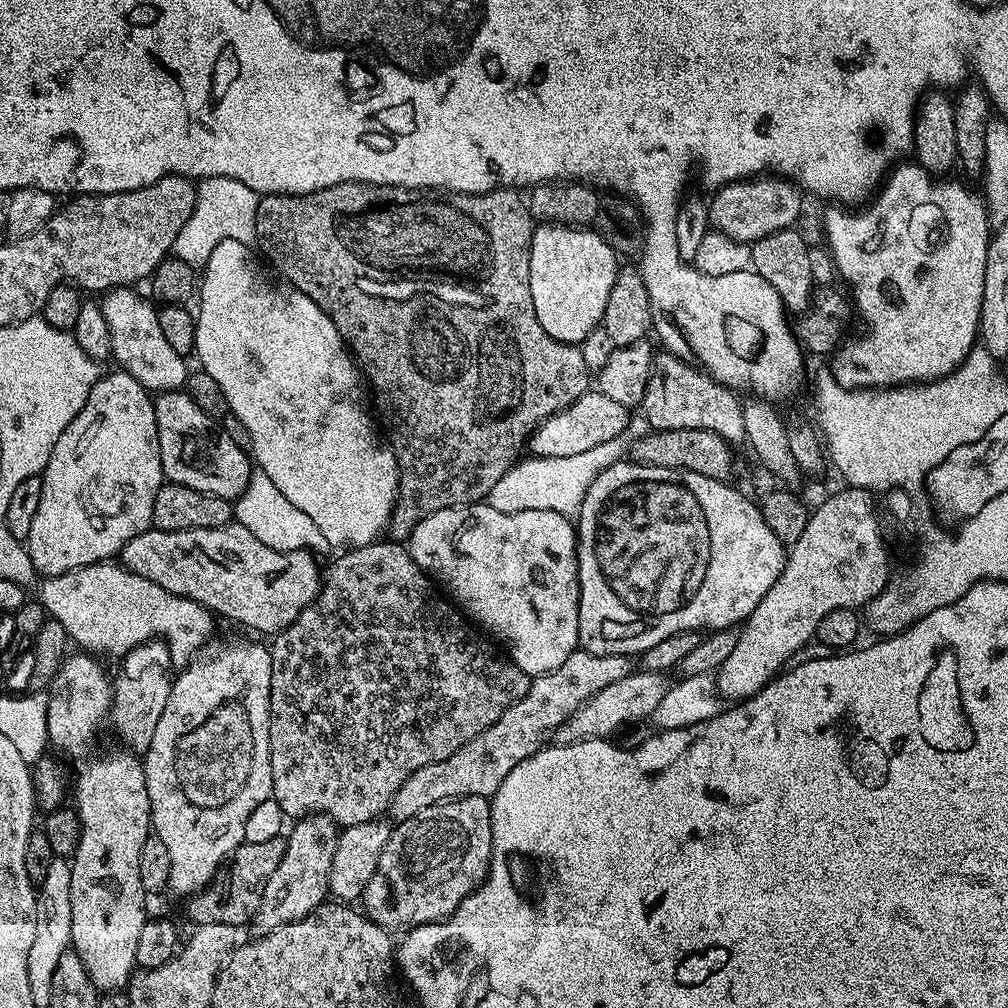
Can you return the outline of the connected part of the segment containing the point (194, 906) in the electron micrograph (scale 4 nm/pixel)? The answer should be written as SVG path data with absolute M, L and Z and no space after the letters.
M283 835L270 838L270 842L250 842L237 846L230 857L226 870L221 870L212 877L212 881L204 887L204 891L195 893L187 901L188 916L193 925L201 924L234 924L247 925L258 910L258 902L262 902L262 890L266 882L270 882L270 874L278 870L278 862L282 862L284 853Z

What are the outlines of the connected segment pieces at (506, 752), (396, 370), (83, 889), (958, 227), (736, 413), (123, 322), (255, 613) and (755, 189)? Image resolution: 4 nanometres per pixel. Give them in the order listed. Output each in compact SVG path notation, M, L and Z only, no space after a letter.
M577 650L558 666L558 670L550 670L544 676L537 676L528 685L528 692L521 700L515 700L482 734L470 738L466 746L454 750L450 758L442 762L434 762L430 766L422 766L422 770L414 770L406 782L397 790L392 797L390 805L391 815L396 815L397 821L406 818L414 818L418 810L426 810L426 806L440 804L444 800L456 800L460 796L495 796L498 786L528 756L539 752L545 747L547 738L555 733L556 727L574 710L578 710L598 690L610 686L618 678L626 678L634 671L634 664L629 657L618 654L590 654L583 650Z
M345 182L301 196L264 194L256 201L255 243L260 244L264 251L263 259L277 273L280 271L279 275L293 288L302 290L302 294L318 302L320 309L334 322L344 343L348 345L348 351L366 377L367 387L374 397L379 423L400 468L400 489L396 491L396 504L386 529L393 541L407 541L414 526L418 526L422 518L438 514L438 510L481 503L488 497L490 490L494 490L498 478L502 478L502 474L506 474L506 470L510 470L521 459L520 451L523 448L525 451L537 426L589 391L590 369L582 359L580 347L550 338L550 334L542 330L538 314L534 314L534 298L530 294L530 246L533 231L534 217L528 208L527 199L515 188L495 188L489 192L445 192L395 188L393 184Z
M119 750L97 760L88 760L76 776L76 804L74 811L80 818L80 841L70 858L70 922L72 943L76 956L82 958L90 982L101 993L124 990L136 968L138 938L146 919L146 893L142 877L138 875L138 854L142 842L150 835L152 803L146 790L146 778L141 757L131 750Z
M897 163L887 173L882 187L875 193L874 199L865 203L859 210L849 210L844 206L828 206L825 207L828 209L822 212L822 232L826 237L826 247L836 263L839 279L852 284L853 297L851 296L851 299L854 301L855 315L857 312L868 323L861 336L852 336L849 340L847 337L835 349L836 361L830 364L831 371L835 372L837 381L841 385L851 386L853 389L871 388L879 390L906 384L918 384L929 380L941 380L943 376L950 375L978 344L982 286L986 282L986 250L994 235L993 225L988 219L988 206L979 191L971 192L966 185L959 184L956 180L948 180L952 178L934 178L933 173L921 168L919 163L904 163Z
M661 351L654 360L654 371L642 401L643 419L649 429L658 432L701 428L718 434L733 446L747 441L744 404L737 393L701 370L695 363L682 360L667 351Z
M128 286L103 293L100 309L106 318L106 326L110 326L111 359L117 360L120 363L117 365L129 372L149 393L175 392L188 383L189 361L180 356L170 342L166 342L158 326L158 311L152 308L153 301L148 300L143 300L136 290Z
M235 522L217 528L177 532L149 530L138 534L138 538L130 538L118 557L119 563L128 571L162 586L162 590L198 602L217 617L225 616L236 624L245 624L256 632L265 632L268 638L289 628L294 618L298 618L306 606L315 602L322 583L322 568L316 565L315 559L317 557L308 550L270 550L270 546L262 546L262 542L258 542L258 538L254 538L246 526Z
M779 174L734 180L715 189L708 200L708 223L734 242L753 244L783 228L793 227L805 211L805 197L793 181Z

